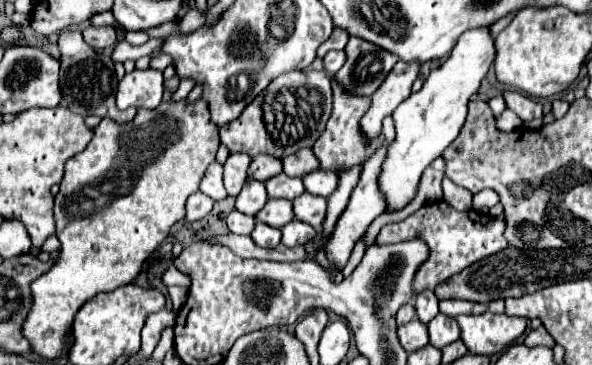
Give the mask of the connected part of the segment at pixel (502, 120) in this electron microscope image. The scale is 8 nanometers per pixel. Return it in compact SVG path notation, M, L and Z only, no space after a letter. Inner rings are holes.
M505 109L505 111L497 117L497 127L499 127L501 131L519 129L519 127L521 127L521 119L519 119L511 109Z

